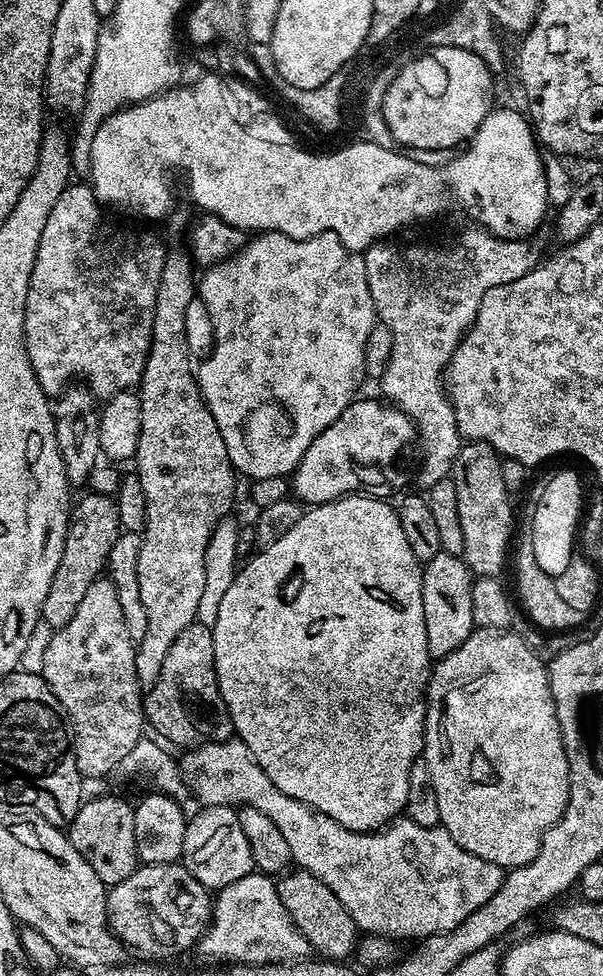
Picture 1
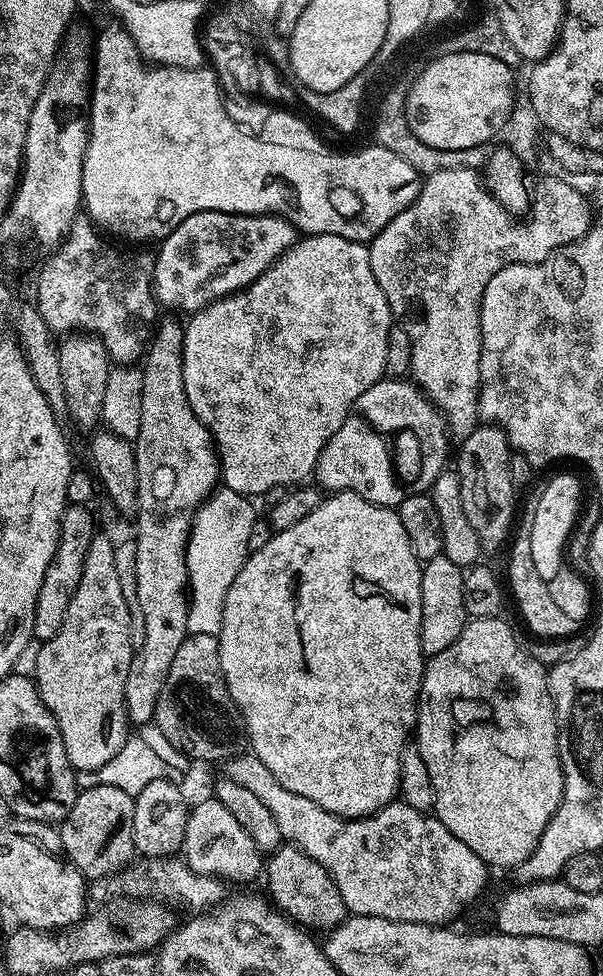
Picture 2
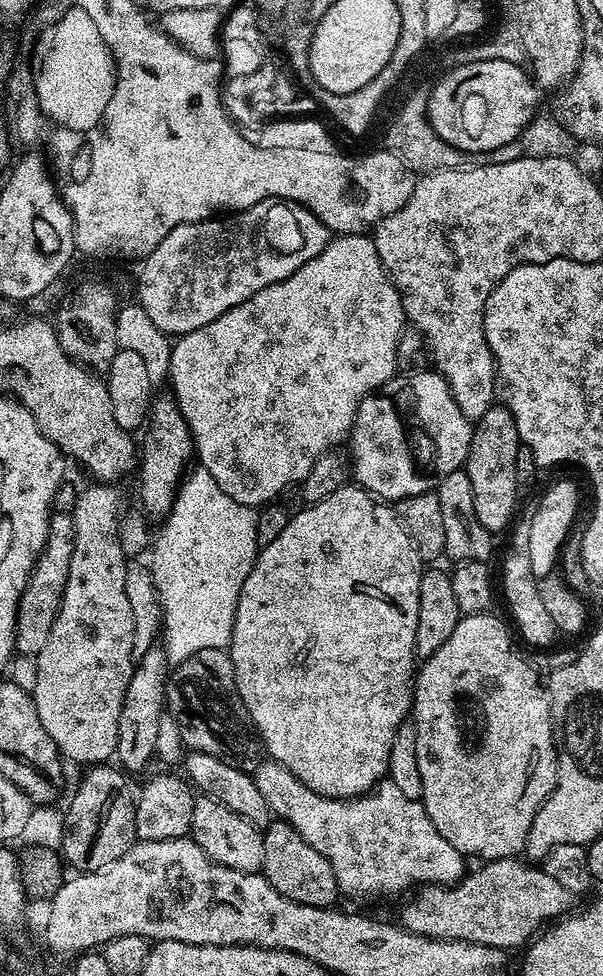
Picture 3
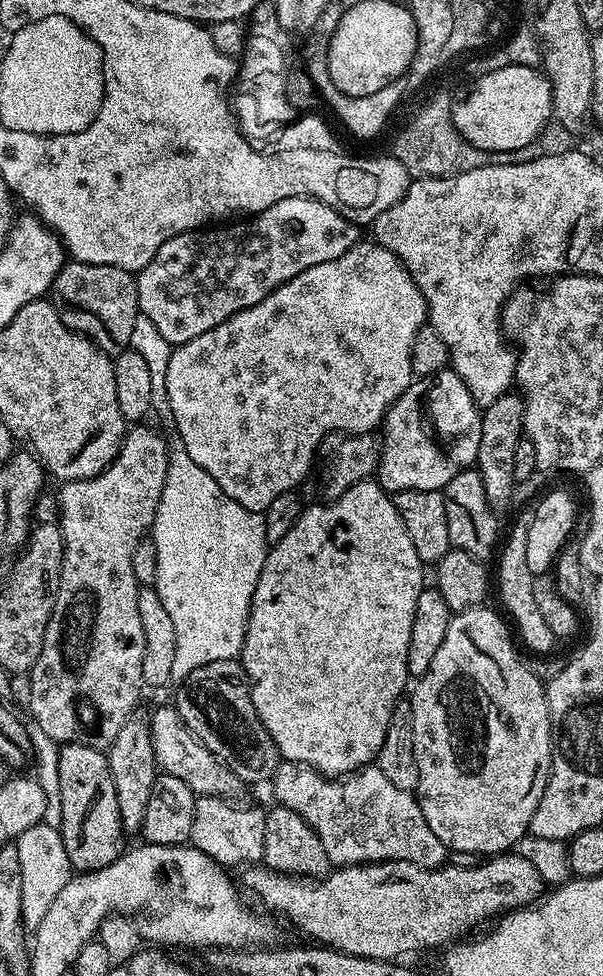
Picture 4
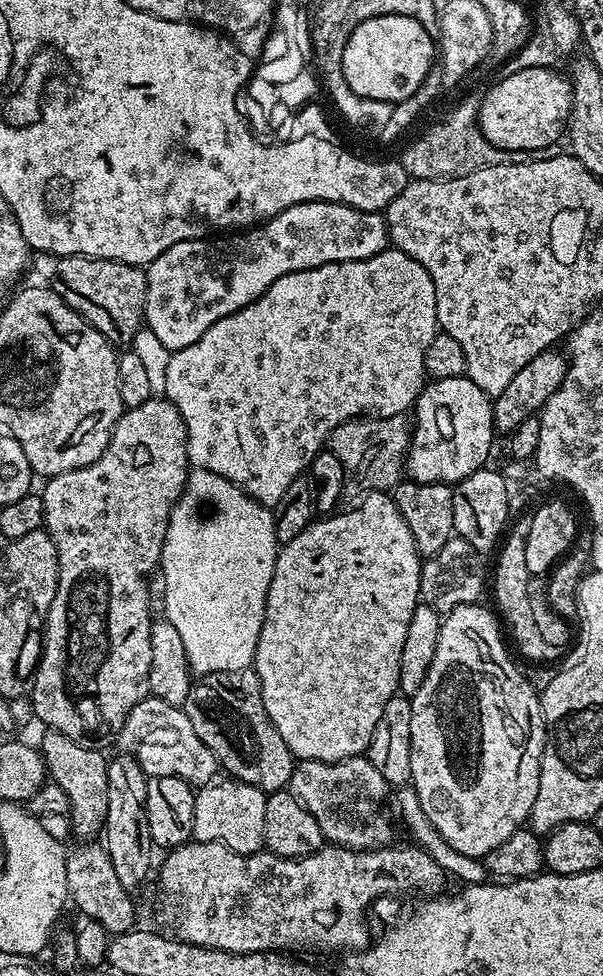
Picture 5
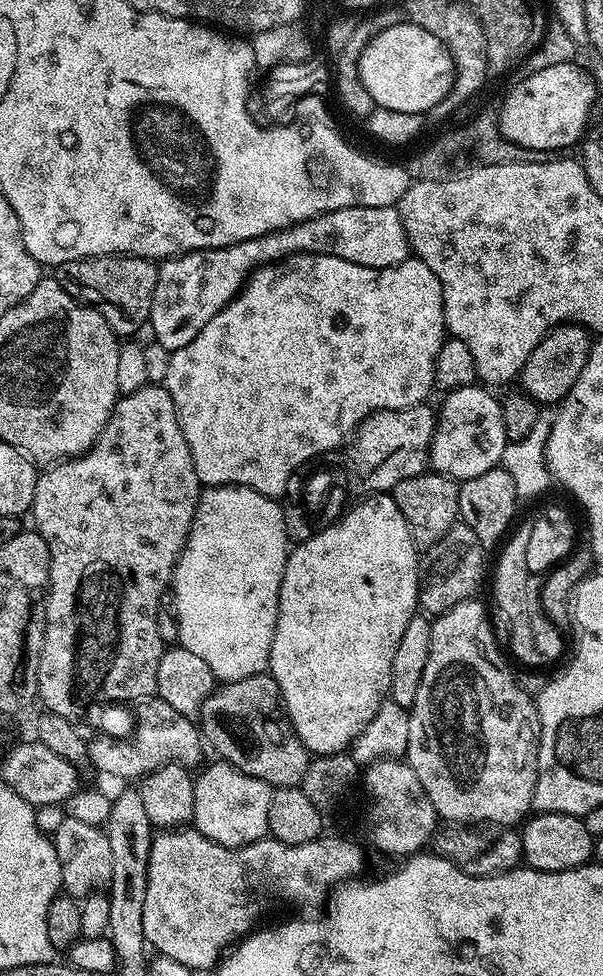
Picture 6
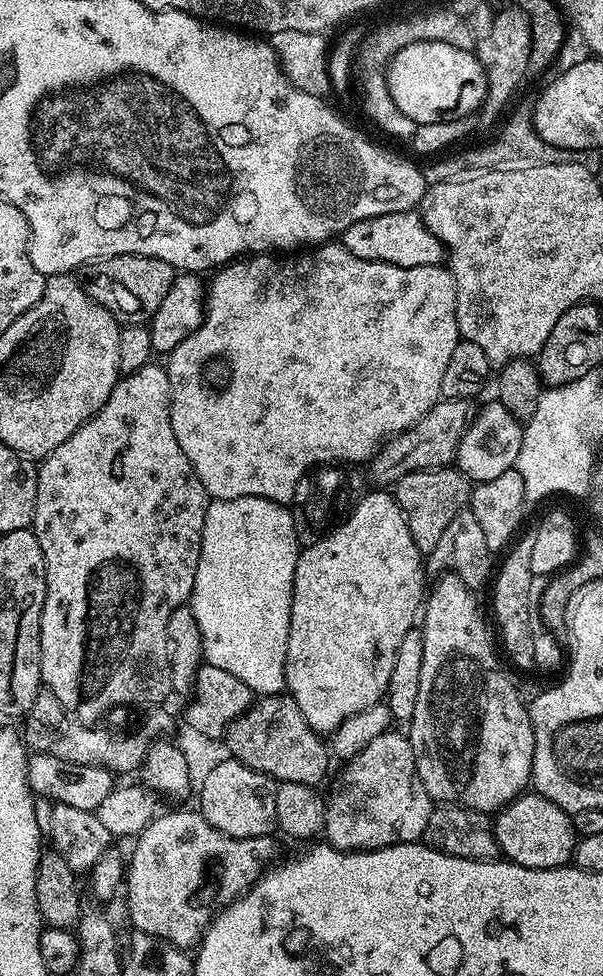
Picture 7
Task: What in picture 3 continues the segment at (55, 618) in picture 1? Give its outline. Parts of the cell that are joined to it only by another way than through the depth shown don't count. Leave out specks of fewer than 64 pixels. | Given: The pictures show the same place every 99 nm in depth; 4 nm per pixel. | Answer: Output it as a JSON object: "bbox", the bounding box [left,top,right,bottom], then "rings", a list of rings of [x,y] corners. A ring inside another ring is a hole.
{"bbox":[15,512,74,658],"rings":[[[55,512],[48,518],[46,546],[26,582],[26,590],[18,602],[16,611],[15,651],[28,658],[35,658],[50,638],[50,626],[60,609],[62,594],[66,590],[66,578],[70,574],[70,558],[74,558],[74,522],[66,512]]]}

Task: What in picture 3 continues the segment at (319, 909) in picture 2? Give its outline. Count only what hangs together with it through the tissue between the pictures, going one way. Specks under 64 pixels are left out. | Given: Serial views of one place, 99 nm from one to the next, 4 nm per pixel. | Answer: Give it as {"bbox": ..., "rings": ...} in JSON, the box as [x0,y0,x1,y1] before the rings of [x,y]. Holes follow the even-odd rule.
{"bbox":[262,819,341,908],"rings":[[[273,819],[268,827],[263,829],[264,841],[262,842],[262,875],[268,879],[270,886],[278,890],[286,898],[306,906],[331,908],[337,902],[336,896],[341,895],[338,882],[334,878],[334,870],[330,862],[306,838],[294,830],[284,820]]]}

